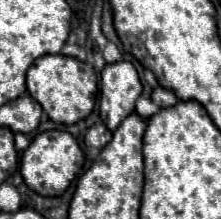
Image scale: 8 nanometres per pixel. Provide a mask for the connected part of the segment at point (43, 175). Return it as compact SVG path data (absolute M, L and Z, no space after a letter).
M47 130L41 132L39 136L33 138L33 142L29 144L29 148L25 150L23 158L21 158L21 176L25 180L25 184L45 196L57 196L63 190L67 190L67 186L81 174L83 170L83 152L77 144L77 140L63 130Z

